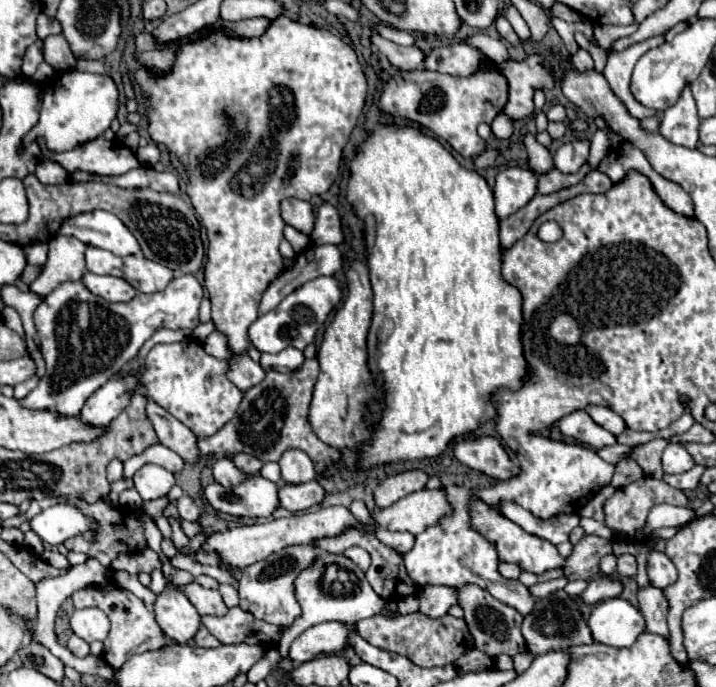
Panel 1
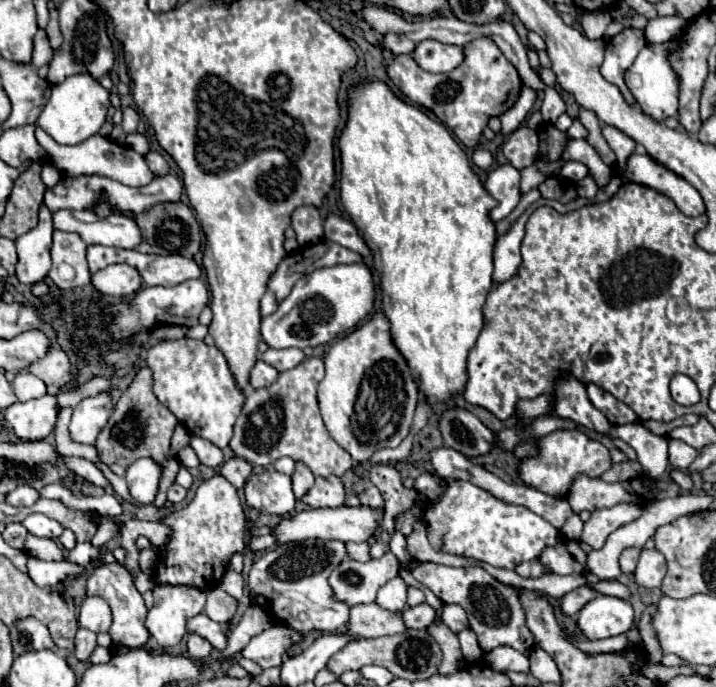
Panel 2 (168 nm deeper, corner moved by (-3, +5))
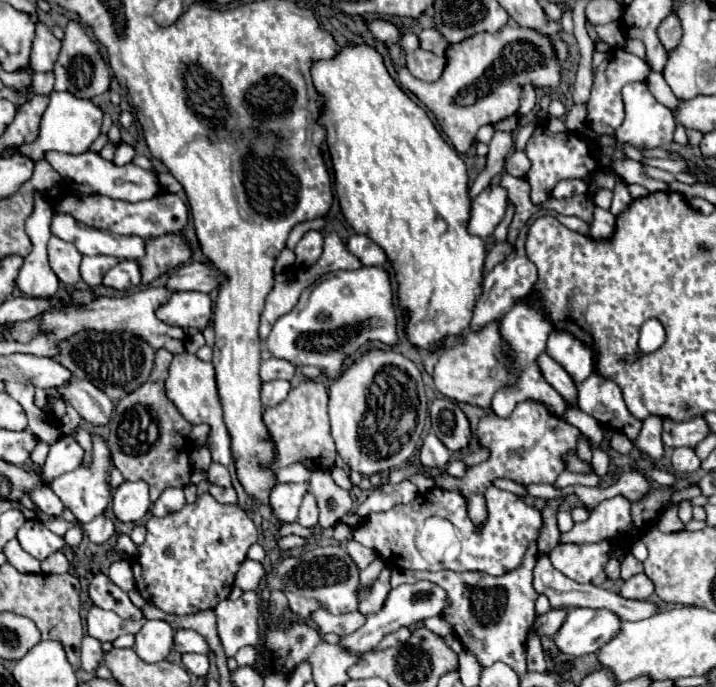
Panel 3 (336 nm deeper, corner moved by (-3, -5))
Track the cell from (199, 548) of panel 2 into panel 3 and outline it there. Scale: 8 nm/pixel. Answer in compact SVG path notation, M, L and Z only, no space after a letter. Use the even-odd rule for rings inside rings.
M206 492L198 496L196 502L186 504L180 512L168 514L164 518L152 516L148 520L148 534L144 544L138 546L138 552L134 556L126 556L126 560L132 566L136 590L146 602L164 612L186 616L216 608L220 600L230 596L238 566L246 560L246 552L256 542L256 536L256 526L244 510L240 510L236 504L220 504Z

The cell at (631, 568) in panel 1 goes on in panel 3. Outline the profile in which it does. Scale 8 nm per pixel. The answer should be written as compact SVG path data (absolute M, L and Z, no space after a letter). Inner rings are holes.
M630 552L624 556L624 560L622 560L622 564L620 564L620 578L622 580L628 580L628 578L632 578L632 576L636 576L636 574L642 574L644 572L644 566L642 566L642 562L638 562Z

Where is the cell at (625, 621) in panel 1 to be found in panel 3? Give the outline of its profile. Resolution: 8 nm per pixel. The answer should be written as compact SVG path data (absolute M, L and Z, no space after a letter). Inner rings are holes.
M570 608L564 624L554 636L560 652L584 656L598 652L608 640L620 632L620 618L608 610Z

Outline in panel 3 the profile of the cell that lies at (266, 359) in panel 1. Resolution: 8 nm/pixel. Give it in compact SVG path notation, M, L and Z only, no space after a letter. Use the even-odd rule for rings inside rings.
M270 358L270 360L264 360L262 366L260 366L260 378L262 382L268 382L268 380L292 380L294 376L294 366L286 360L280 360L280 358Z

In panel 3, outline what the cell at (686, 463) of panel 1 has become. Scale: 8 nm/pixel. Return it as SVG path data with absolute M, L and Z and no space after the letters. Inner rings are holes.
M676 448L672 452L672 466L676 472L694 472L700 468L700 458L692 448Z

